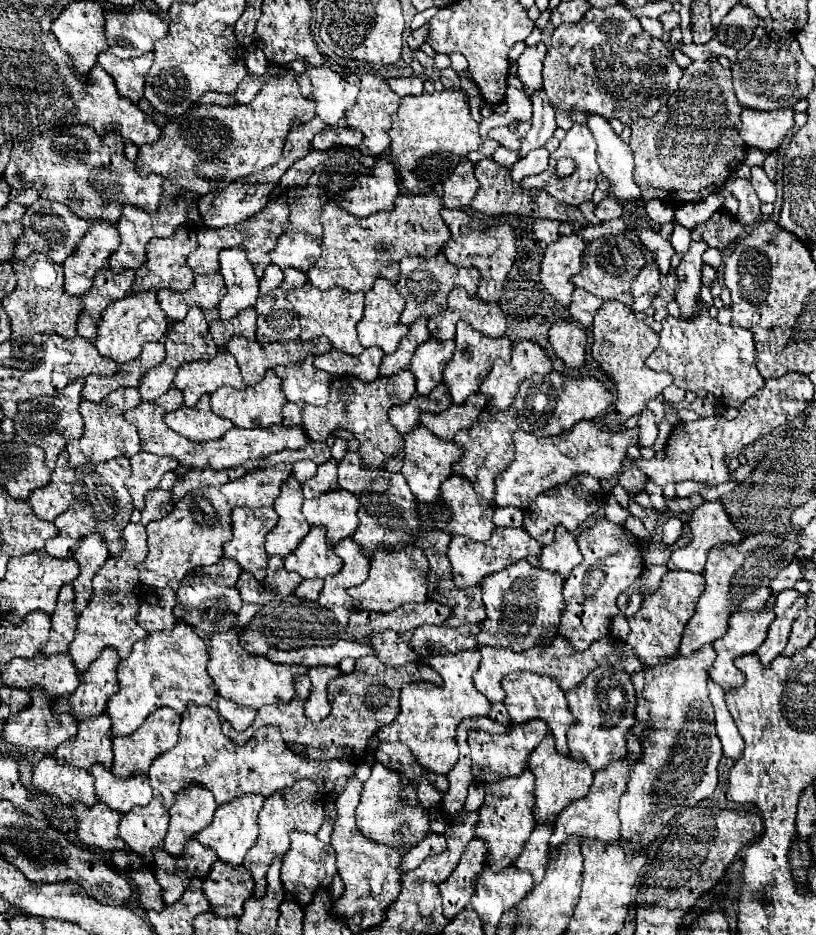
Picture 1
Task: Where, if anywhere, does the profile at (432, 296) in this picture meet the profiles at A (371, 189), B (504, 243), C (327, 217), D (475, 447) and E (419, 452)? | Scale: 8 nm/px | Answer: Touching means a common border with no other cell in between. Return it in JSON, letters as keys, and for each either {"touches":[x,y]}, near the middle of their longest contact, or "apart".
{"A":"apart","B":{"touches":[464,266]},"C":{"touches":[414,255]},"D":"apart","E":"apart"}

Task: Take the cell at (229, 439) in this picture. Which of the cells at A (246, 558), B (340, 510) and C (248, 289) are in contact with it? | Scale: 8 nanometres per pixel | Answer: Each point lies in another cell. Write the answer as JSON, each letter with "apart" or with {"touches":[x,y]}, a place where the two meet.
{"A":"apart","B":"apart","C":"apart"}

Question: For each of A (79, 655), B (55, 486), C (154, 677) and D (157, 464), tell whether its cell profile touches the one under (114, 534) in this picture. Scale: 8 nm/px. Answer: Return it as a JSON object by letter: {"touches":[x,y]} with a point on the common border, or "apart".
{"A":{"touches":[121,541]},"B":{"touches":[73,497]},"C":"apart","D":{"touches":[127,487]}}

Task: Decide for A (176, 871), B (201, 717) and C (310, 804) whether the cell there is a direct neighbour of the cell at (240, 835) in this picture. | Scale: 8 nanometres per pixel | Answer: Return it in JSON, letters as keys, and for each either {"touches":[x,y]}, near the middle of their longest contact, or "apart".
{"A":{"touches":[206,846]},"B":{"touches":[242,797]},"C":{"touches":[257,831]}}

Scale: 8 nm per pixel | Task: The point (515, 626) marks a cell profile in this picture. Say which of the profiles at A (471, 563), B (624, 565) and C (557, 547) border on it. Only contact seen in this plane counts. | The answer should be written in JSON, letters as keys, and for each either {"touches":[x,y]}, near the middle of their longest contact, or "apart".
{"A":{"touches":[501,569]},"B":{"touches":[563,602]},"C":{"touches":[545,570]}}

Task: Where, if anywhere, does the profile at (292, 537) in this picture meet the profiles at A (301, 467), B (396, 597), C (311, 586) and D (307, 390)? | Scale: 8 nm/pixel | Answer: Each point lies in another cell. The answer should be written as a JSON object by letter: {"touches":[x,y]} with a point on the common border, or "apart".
{"A":{"touches":[296,478]},"B":"apart","C":"apart","D":"apart"}

